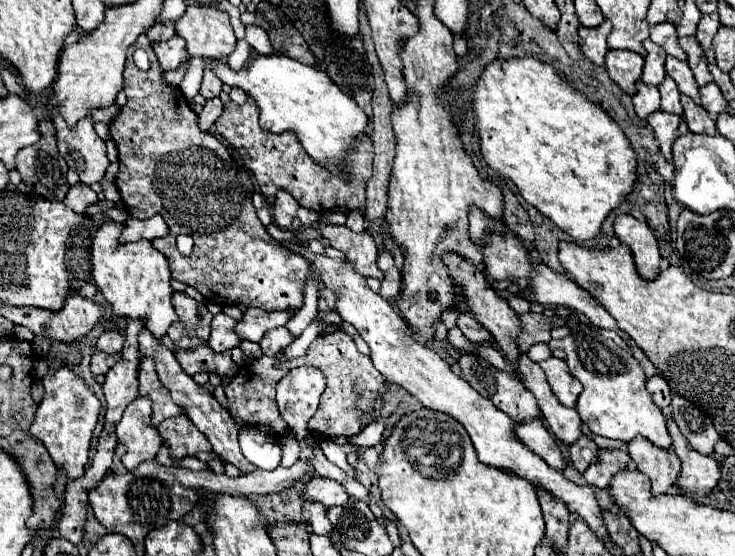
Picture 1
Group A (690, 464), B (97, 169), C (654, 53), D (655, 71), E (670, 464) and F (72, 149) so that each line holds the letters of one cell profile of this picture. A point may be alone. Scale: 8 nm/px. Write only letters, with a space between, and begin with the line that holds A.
A
B F
C D
E

